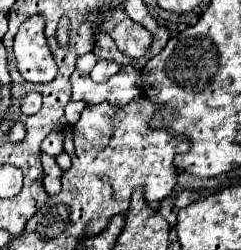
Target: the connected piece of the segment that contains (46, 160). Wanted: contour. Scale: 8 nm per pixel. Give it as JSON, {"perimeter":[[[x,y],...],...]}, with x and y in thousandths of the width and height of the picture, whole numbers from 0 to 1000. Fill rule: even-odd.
{"perimeter":[[[174,616],[174,664],[183,664],[183,752],[199,768],[199,784],[224,784],[249,768],[249,712],[257,712],[257,680],[232,656],[232,640],[216,624]]]}

